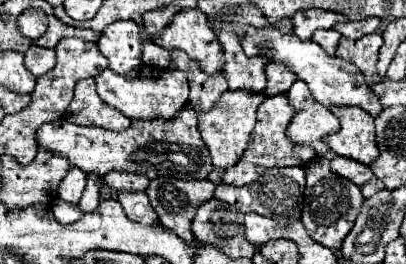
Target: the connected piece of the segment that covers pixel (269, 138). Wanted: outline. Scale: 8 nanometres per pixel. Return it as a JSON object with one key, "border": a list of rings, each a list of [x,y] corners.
{"border":[[[288,93],[266,97],[264,103],[258,107],[258,121],[256,121],[252,139],[250,139],[250,145],[244,151],[242,159],[234,167],[226,169],[224,183],[244,187],[244,185],[250,185],[252,181],[256,181],[270,167],[290,167],[290,165],[302,167],[302,165],[310,163],[316,157],[314,149],[310,149],[308,145],[298,145],[298,143],[290,141],[290,137],[286,135],[286,127],[292,117],[294,117],[294,107],[288,101]]]}

